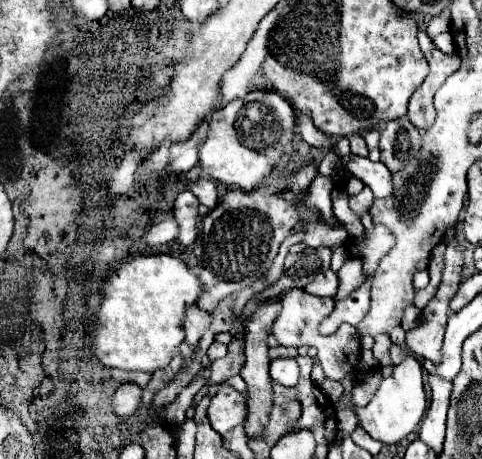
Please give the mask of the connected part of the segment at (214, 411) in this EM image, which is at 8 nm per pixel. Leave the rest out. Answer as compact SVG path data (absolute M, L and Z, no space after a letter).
M222 386L218 390L218 394L212 398L210 408L208 408L210 426L218 434L226 434L234 426L242 424L242 420L246 416L244 410L246 410L244 396L240 392L236 392L234 388L230 388L230 386Z

